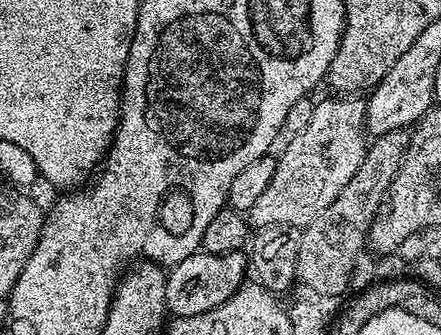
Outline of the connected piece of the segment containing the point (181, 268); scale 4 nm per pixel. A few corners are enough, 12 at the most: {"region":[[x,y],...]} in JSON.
{"region":[[197,252],[166,274],[168,314],[198,316],[245,285],[243,253]]}

